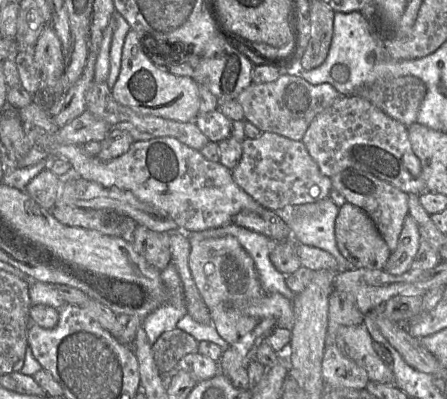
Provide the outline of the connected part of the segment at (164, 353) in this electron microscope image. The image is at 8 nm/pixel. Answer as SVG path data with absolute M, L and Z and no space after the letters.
M175 328L164 332L152 345L153 355L159 372L167 379L171 378L172 372L176 369L178 362L186 355L198 352L199 341L190 334Z

